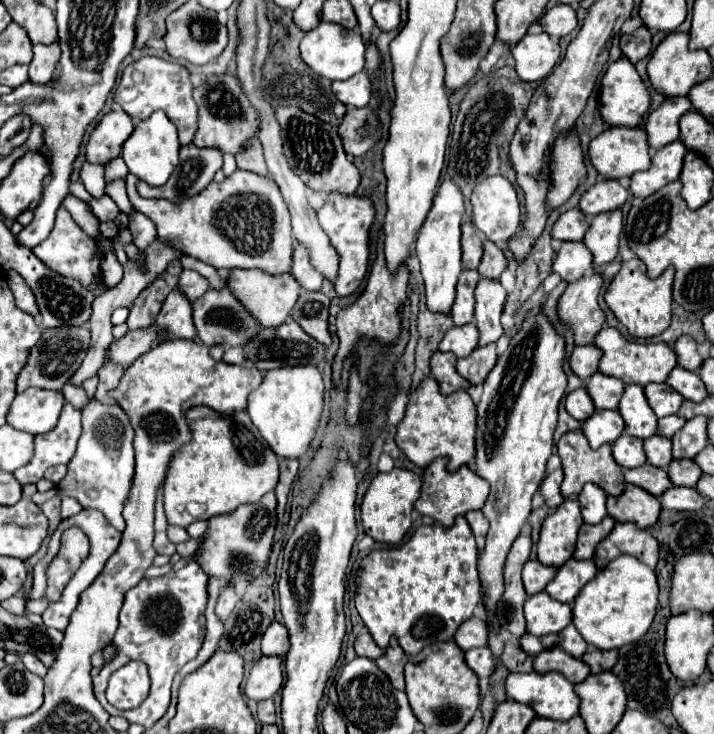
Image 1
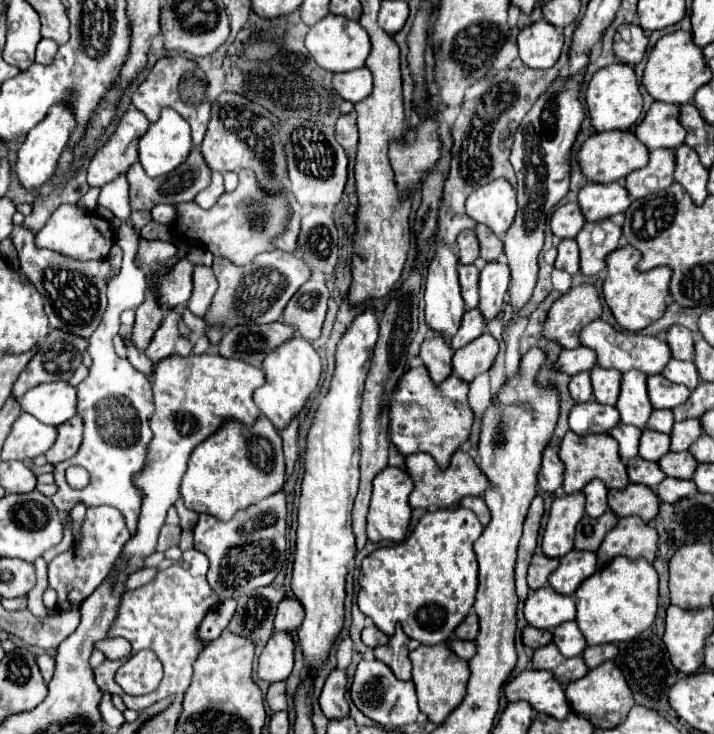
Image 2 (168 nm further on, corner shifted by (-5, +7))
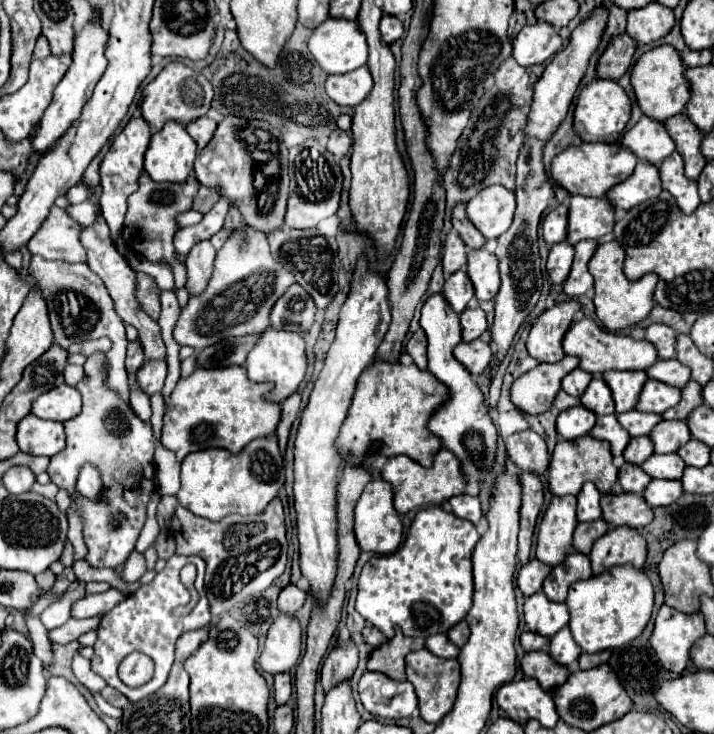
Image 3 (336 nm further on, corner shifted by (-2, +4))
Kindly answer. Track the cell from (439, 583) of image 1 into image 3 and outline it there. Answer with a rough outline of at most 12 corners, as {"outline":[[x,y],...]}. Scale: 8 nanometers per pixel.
{"outline":[[418,512],[372,556],[356,610],[386,638],[448,632],[472,606],[474,524]]}

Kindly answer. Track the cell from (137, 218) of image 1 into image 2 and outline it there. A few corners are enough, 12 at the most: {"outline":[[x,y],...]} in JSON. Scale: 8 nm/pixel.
{"outline":[[157,205],[151,211],[153,221],[175,223],[173,205]]}

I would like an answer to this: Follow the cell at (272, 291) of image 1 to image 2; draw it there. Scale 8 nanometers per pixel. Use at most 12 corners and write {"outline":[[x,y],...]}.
{"outline":[[293,253],[237,267],[215,257],[203,321],[229,331],[279,321],[311,277]]}

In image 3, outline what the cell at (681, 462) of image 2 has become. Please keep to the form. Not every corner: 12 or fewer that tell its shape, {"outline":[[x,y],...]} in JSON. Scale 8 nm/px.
{"outline":[[652,454],[642,470],[652,478],[682,478],[678,454]]}

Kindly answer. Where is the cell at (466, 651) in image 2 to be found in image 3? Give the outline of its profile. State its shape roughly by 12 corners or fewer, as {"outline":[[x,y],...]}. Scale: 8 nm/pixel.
{"outline":[[446,634],[428,636],[426,648],[442,658],[458,658]]}

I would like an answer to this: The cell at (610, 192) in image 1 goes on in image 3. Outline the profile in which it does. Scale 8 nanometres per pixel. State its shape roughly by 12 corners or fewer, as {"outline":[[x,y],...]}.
{"outline":[[572,196],[568,242],[600,240],[614,228],[606,196]]}

